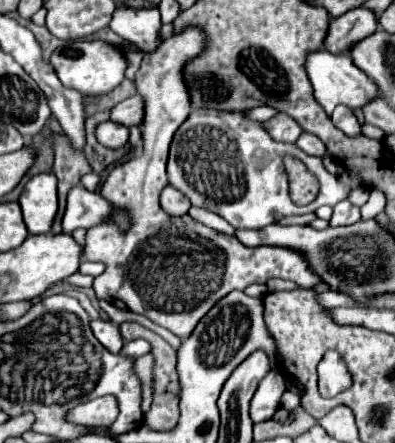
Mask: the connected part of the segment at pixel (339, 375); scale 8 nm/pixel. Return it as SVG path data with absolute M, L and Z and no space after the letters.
M328 352L322 358L318 366L318 376L320 376L320 392L326 398L336 396L338 392L346 390L352 384L350 372L344 368L344 362L336 352Z

